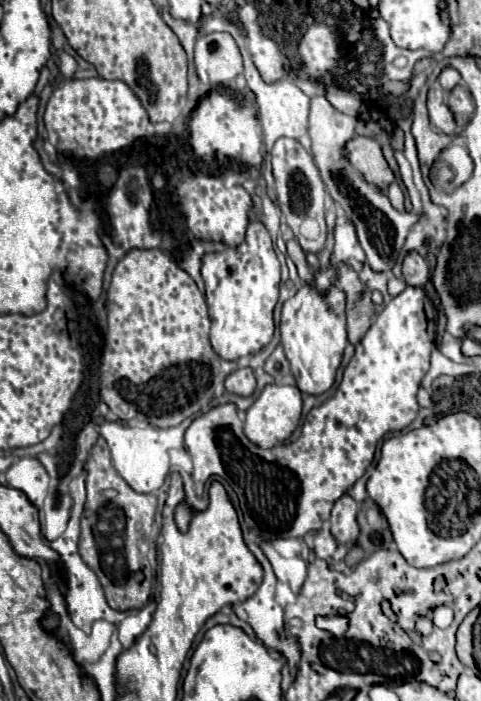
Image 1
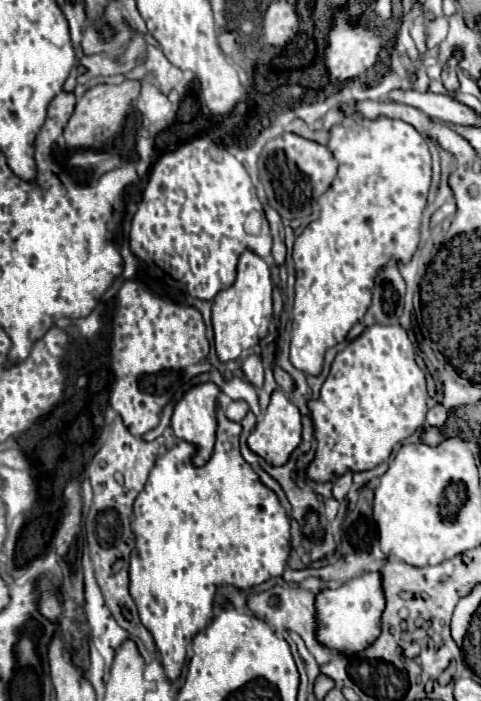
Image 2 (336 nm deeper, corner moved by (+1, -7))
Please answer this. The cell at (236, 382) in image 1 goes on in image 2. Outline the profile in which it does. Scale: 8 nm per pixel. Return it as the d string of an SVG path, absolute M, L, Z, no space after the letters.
M252 353L252 355L248 355L248 357L244 359L244 363L242 363L242 375L244 375L244 379L246 379L248 383L252 383L256 389L262 387L262 383L264 383L264 369L262 369L262 359L260 359L260 355Z

